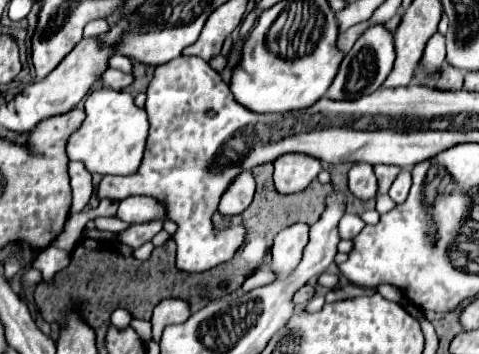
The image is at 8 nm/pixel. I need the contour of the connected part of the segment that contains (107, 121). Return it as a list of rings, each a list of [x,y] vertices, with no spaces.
[[[101,77],[97,81],[97,89],[93,89],[87,99],[85,99],[85,121],[79,127],[79,131],[75,131],[75,135],[71,135],[69,143],[67,143],[67,157],[71,161],[83,161],[87,171],[91,173],[101,173],[101,175],[133,175],[143,159],[145,147],[147,147],[147,135],[149,135],[149,119],[145,109],[137,107],[133,103],[133,95],[129,91],[115,91],[107,85],[101,83]]]

